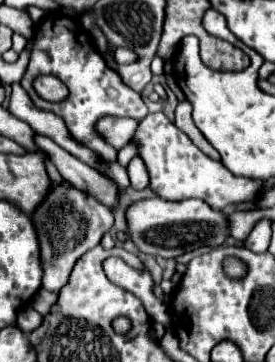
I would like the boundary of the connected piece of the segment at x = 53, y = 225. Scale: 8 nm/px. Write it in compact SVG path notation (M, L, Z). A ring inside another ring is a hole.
M62 180L62 182L54 182L44 198L44 202L40 202L40 206L34 210L32 214L32 222L38 234L38 244L40 244L40 258L42 258L42 286L50 292L58 292L70 276L70 270L74 268L76 260L86 254L88 250L92 250L94 246L100 244L102 236L112 228L114 224L114 216L112 210L106 210L106 206L102 206L102 202L94 202L94 196L90 192L82 194L82 190L74 190L74 186L70 186L70 182Z

